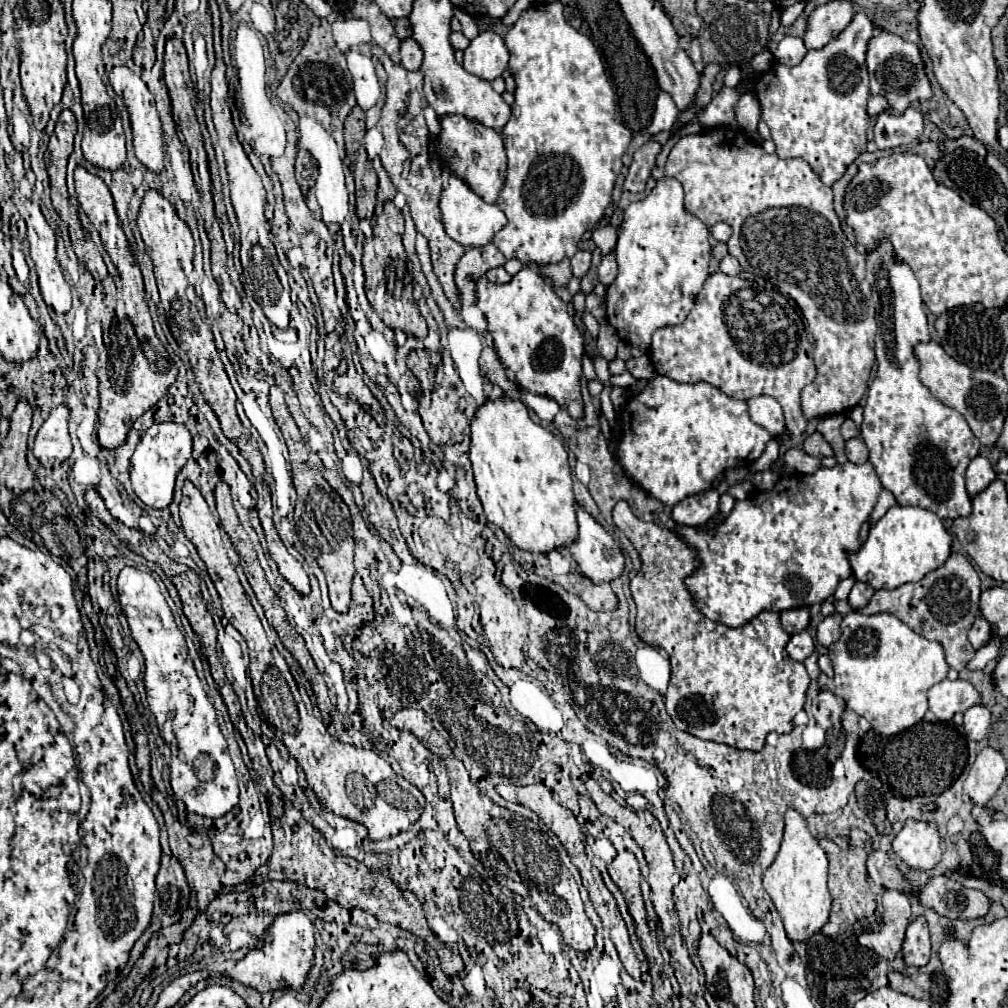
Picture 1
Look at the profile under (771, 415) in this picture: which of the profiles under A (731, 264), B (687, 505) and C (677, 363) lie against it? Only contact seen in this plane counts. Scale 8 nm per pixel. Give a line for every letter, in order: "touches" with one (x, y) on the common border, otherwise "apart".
A: apart
B: apart
C: touches (776, 402)

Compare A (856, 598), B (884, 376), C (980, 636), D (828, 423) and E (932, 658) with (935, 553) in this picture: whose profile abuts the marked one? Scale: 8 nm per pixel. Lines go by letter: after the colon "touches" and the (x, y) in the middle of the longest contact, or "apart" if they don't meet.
A: touches (867, 583)
B: touches (922, 508)
C: apart
D: apart
E: apart

